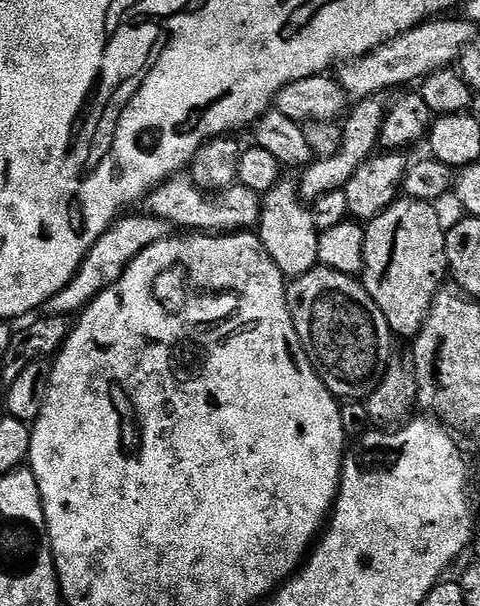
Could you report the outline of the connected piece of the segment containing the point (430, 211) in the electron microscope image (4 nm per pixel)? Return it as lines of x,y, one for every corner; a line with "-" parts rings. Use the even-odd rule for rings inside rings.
398,199
387,211
368,222
365,230
363,284
383,311
394,338
412,339
429,318
433,300
447,281
449,264
445,254
446,226
441,226
438,206
427,201

